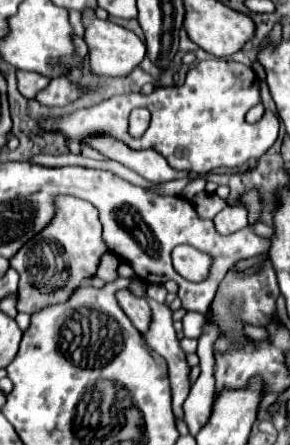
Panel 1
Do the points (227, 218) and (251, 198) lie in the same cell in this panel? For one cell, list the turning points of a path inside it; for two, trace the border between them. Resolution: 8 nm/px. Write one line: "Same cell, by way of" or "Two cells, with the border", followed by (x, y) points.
Two cells, with the border (243, 204), (244, 207), (248, 210), (248, 221), (250, 223)

